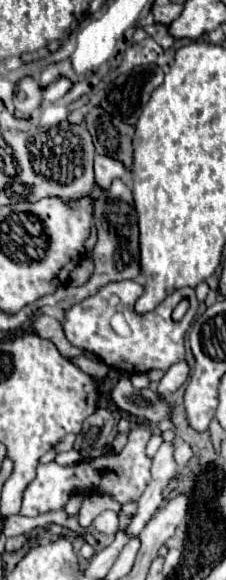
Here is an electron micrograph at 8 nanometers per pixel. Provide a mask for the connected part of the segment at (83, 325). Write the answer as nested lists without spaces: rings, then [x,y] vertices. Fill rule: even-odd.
[[[122,280],[122,282],[106,284],[96,296],[86,298],[84,302],[72,306],[66,312],[66,322],[62,324],[66,338],[74,346],[92,352],[104,364],[108,364],[120,372],[136,374],[136,372],[148,372],[152,368],[166,372],[172,364],[176,364],[184,358],[185,335],[192,326],[192,318],[196,316],[198,300],[196,300],[194,288],[180,288],[180,290],[174,290],[172,294],[168,294],[168,298],[164,298],[164,302],[160,302],[160,306],[156,306],[152,312],[136,314],[134,302],[142,294],[144,294],[144,286],[136,280]],[[114,296],[118,296],[118,300],[120,300],[116,306],[110,304],[110,298],[114,298]],[[184,296],[190,298],[190,308],[182,320],[174,322],[172,310]]]

